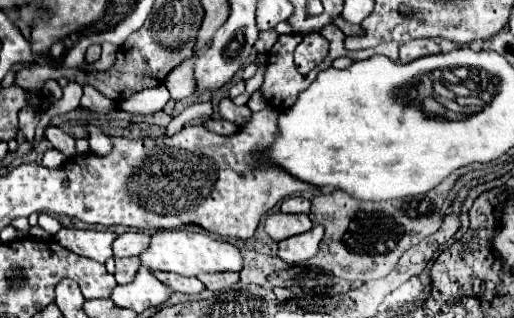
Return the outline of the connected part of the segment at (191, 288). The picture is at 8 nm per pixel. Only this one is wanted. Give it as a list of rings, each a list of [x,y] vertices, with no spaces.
[[[155,272],[155,278],[169,286],[171,292],[185,292],[185,294],[199,294],[205,286],[201,280],[193,276],[177,276],[171,272]]]

